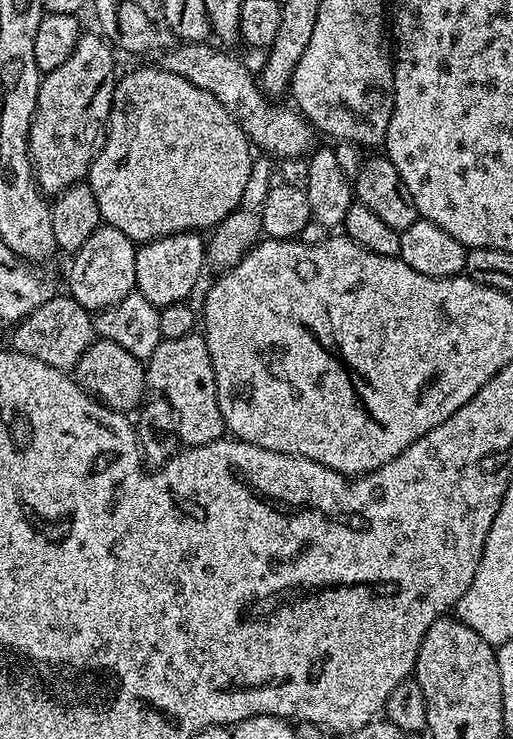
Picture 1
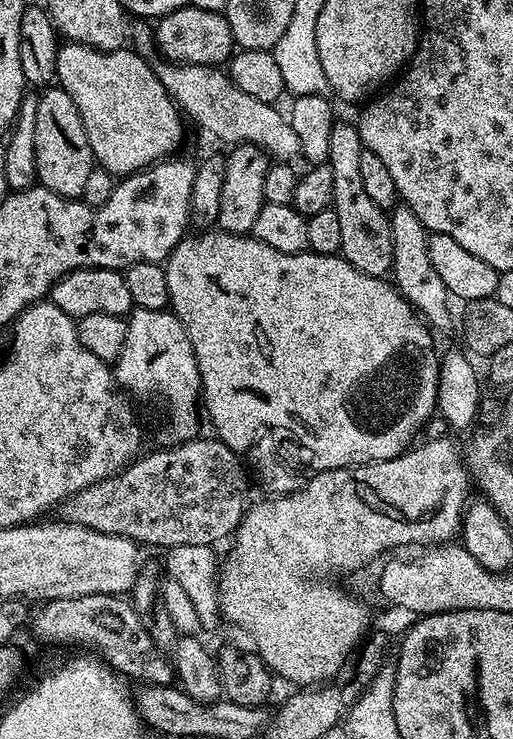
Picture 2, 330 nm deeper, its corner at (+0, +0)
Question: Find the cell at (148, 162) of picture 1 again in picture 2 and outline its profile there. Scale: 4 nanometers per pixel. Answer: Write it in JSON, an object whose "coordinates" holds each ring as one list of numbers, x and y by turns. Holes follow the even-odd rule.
{"coordinates":[[64,42,58,50,56,80,59,87,74,98,74,106,78,106,78,114,82,114,82,126,86,126,86,138,90,138,93,161,117,178,141,172,160,160,169,159,175,153,172,151,184,140,185,117,156,77,155,67,148,63,145,57,128,46,100,52,88,44]]}

